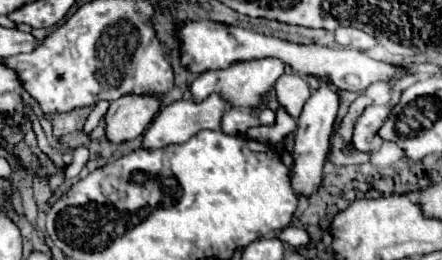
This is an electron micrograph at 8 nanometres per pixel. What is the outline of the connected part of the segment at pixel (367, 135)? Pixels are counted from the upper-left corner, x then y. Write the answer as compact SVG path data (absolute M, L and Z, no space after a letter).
M396 92L392 96L390 104L386 104L386 106L368 106L360 114L360 118L358 118L356 126L354 126L354 136L352 136L352 146L356 150L374 152L374 150L378 150L382 146L382 138L378 136L378 130L384 124L384 120L388 118L392 106L398 102L398 96L400 94Z

